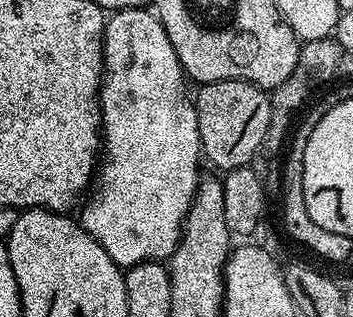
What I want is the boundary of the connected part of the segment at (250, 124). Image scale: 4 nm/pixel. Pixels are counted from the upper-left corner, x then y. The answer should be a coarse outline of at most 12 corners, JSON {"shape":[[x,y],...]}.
{"shape":[[208,82],[192,101],[205,161],[250,166],[270,127],[270,94]]}

